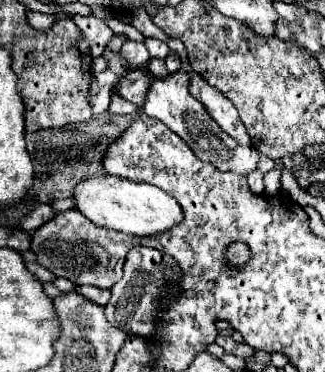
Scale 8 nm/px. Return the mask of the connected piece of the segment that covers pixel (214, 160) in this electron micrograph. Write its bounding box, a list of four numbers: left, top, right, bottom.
[145,70,259,176]

